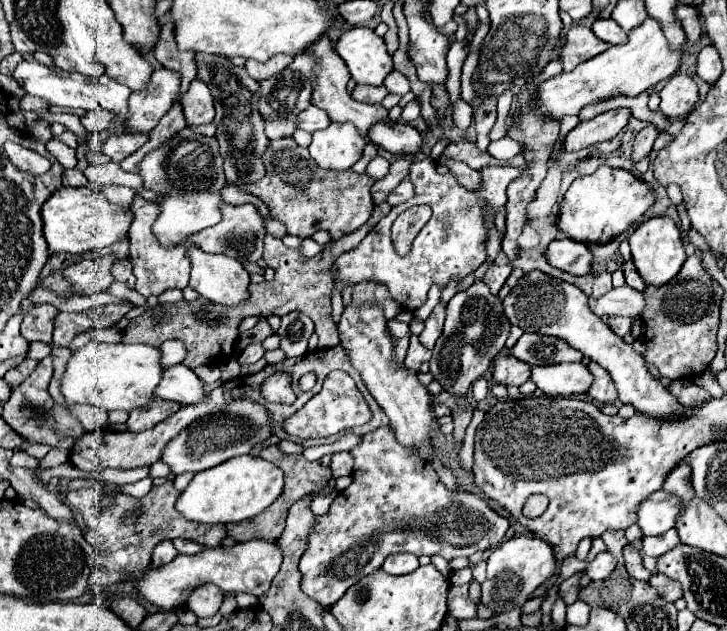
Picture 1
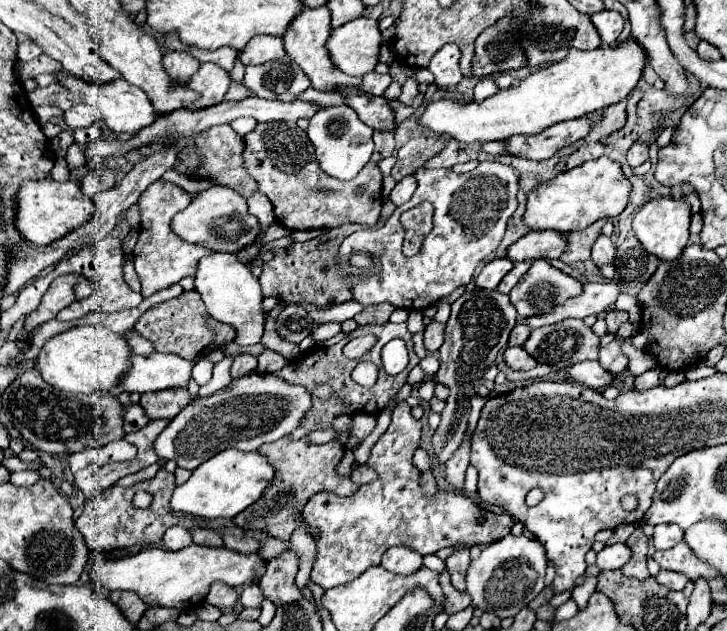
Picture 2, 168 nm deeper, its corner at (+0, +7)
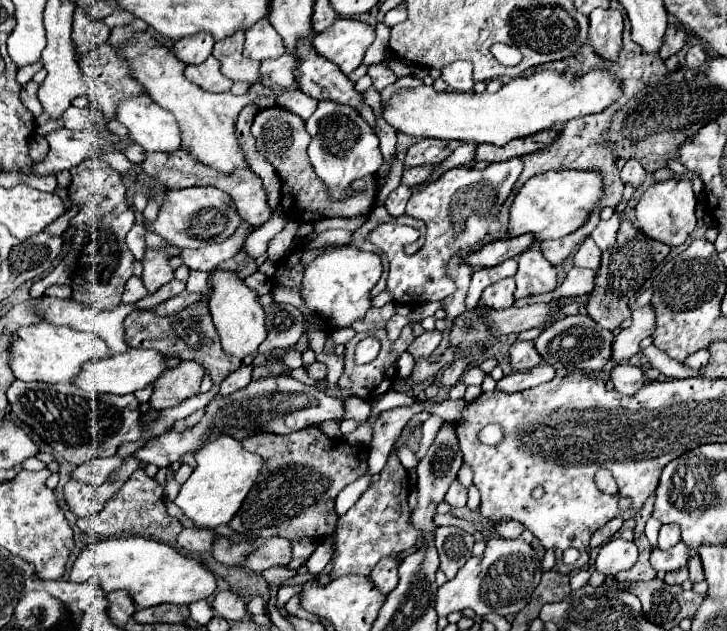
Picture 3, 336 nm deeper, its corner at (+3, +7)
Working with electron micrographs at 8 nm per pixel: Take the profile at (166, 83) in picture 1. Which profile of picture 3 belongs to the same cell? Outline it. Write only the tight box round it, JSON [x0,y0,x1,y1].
[174,31,214,65]

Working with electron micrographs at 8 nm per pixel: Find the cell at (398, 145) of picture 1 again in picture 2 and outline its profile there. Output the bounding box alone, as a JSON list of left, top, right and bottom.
[341,87,395,131]

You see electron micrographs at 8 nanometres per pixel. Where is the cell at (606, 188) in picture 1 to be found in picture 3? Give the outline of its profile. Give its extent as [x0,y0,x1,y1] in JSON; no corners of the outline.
[508,171,602,243]

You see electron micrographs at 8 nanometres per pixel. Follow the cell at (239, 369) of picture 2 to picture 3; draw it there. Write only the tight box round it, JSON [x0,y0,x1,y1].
[220,365,254,395]

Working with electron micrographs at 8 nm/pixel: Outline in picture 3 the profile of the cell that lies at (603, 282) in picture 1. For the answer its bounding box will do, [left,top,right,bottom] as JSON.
[592,213,618,251]

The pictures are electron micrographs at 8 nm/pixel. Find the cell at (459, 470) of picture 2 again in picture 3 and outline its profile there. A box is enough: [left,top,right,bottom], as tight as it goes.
[444,481,468,507]

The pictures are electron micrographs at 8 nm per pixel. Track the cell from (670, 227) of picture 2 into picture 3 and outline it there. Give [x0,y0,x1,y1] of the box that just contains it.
[636,179,696,247]

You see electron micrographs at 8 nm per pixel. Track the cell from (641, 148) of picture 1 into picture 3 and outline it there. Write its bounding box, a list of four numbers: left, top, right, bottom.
[620,159,646,189]

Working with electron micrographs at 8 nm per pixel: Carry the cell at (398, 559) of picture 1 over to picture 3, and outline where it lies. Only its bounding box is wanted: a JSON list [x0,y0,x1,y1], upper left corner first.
[370,559,398,595]

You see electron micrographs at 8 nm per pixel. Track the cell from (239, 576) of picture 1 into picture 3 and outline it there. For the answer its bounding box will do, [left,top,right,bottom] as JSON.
[70,537,216,609]

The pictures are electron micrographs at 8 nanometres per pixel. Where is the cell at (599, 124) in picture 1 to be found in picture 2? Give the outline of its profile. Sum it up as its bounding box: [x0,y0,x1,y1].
[419,37,647,161]

